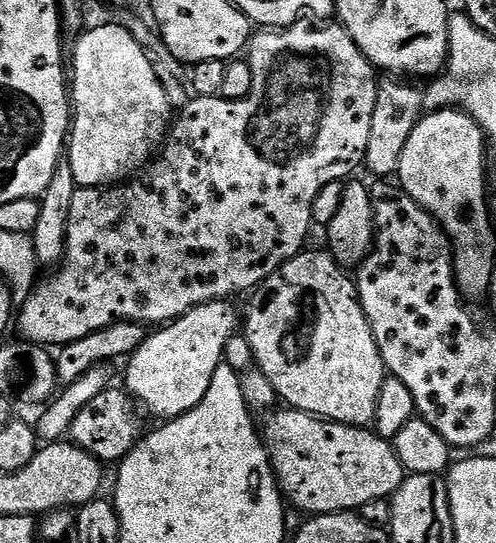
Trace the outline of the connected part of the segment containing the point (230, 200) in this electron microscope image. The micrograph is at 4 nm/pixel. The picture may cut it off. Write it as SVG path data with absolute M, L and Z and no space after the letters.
M299 21L291 27L281 29L262 29L251 38L248 44L248 62L252 69L254 88L248 98L191 98L191 103L182 111L182 120L175 127L173 124L165 136L164 146L161 148L162 159L155 158L145 168L146 183L126 181L121 185L109 187L78 188L78 192L72 197L72 213L68 215L68 237L62 262L47 274L51 274L47 279L45 276L35 286L17 312L16 327L18 323L18 331L22 334L19 336L25 342L65 345L80 341L93 331L104 330L119 320L143 325L165 325L194 307L229 300L234 297L230 295L238 295L241 291L253 292L254 288L263 283L277 267L281 267L286 260L296 257L303 251L307 246L306 238L310 235L310 227L312 228L314 223L312 201L316 193L320 193L324 185L345 180L350 177L345 175L350 175L357 167L363 166L368 149L368 133L372 129L372 109L376 109L376 97L380 86L379 72L374 64L368 61L368 57L364 57L356 41L352 41L352 37L341 23L330 21L325 25L315 25L313 22L310 22L311 24L306 22L310 21Z

